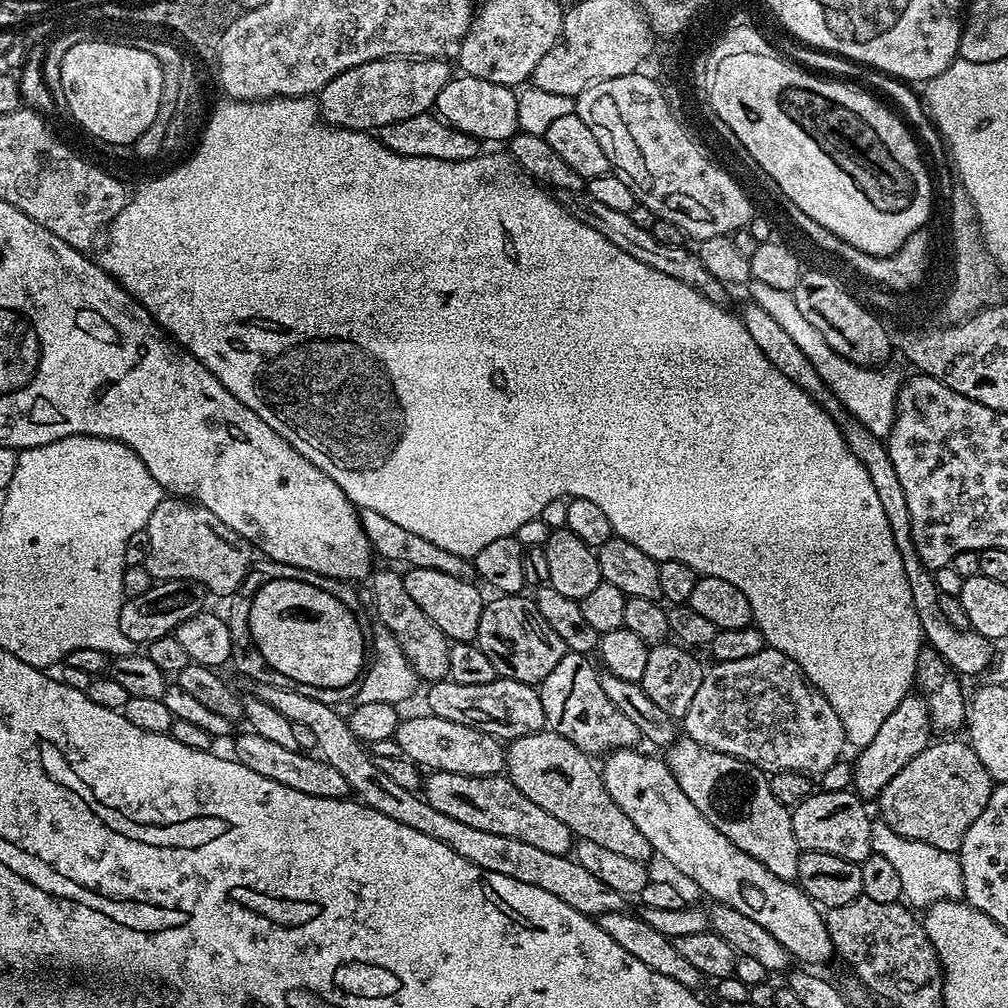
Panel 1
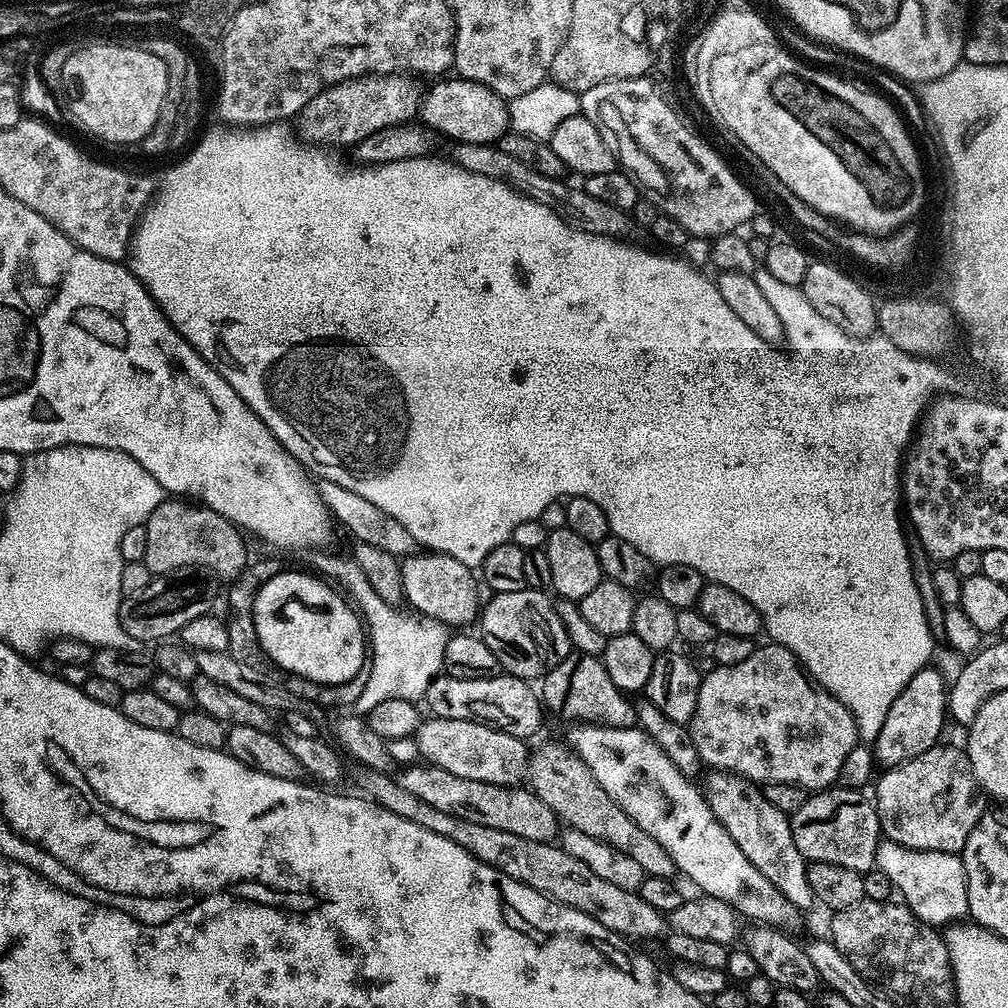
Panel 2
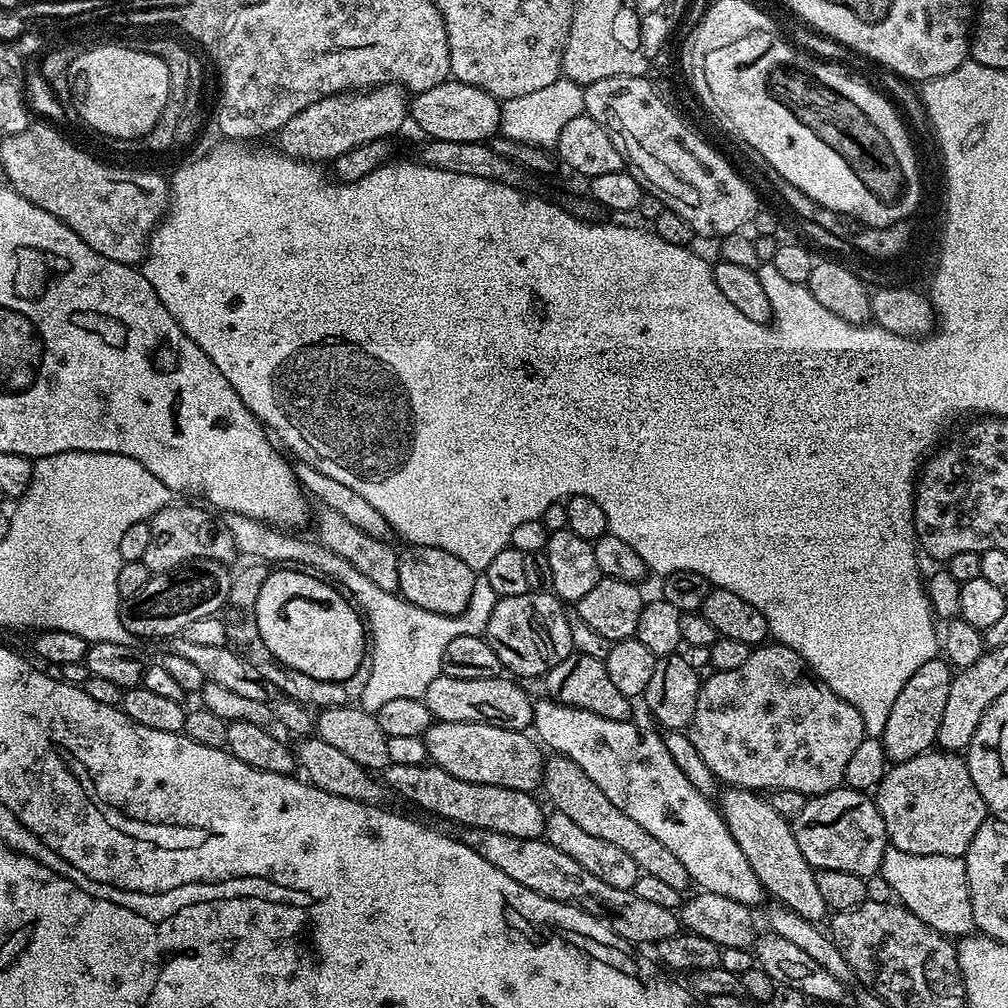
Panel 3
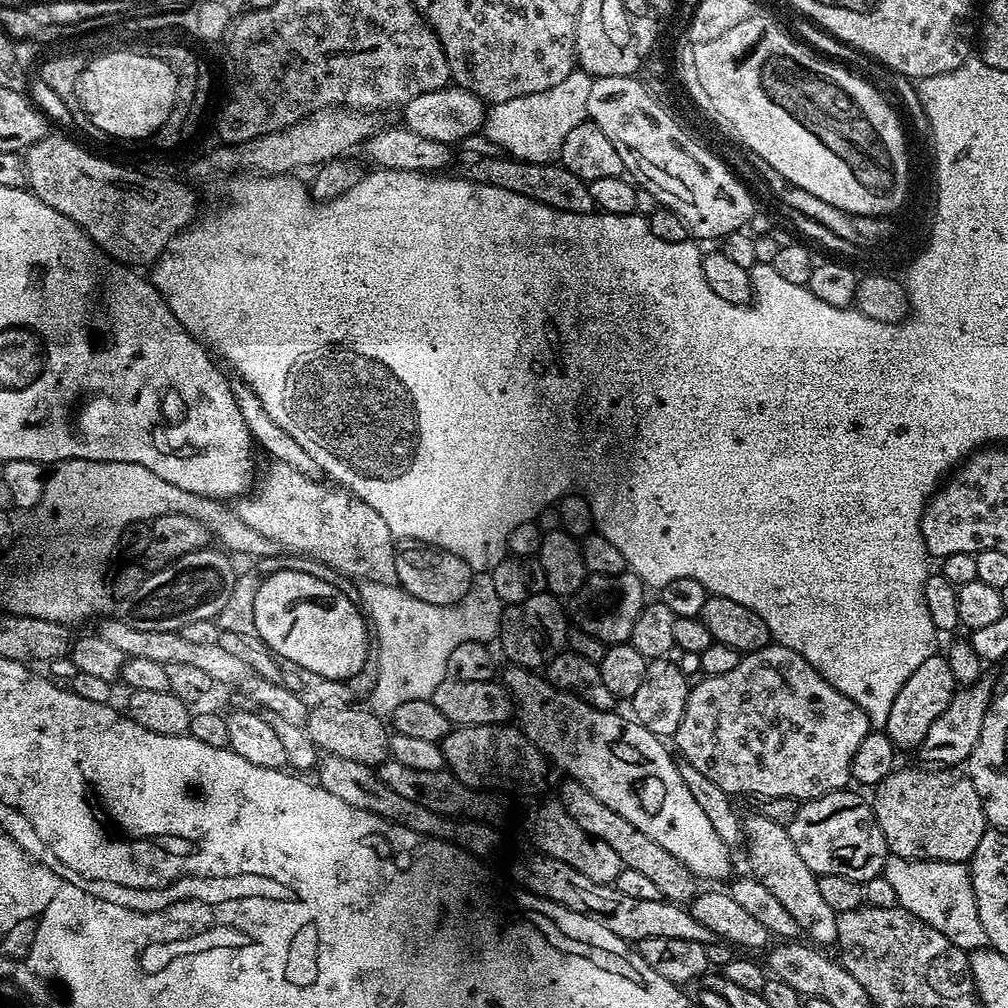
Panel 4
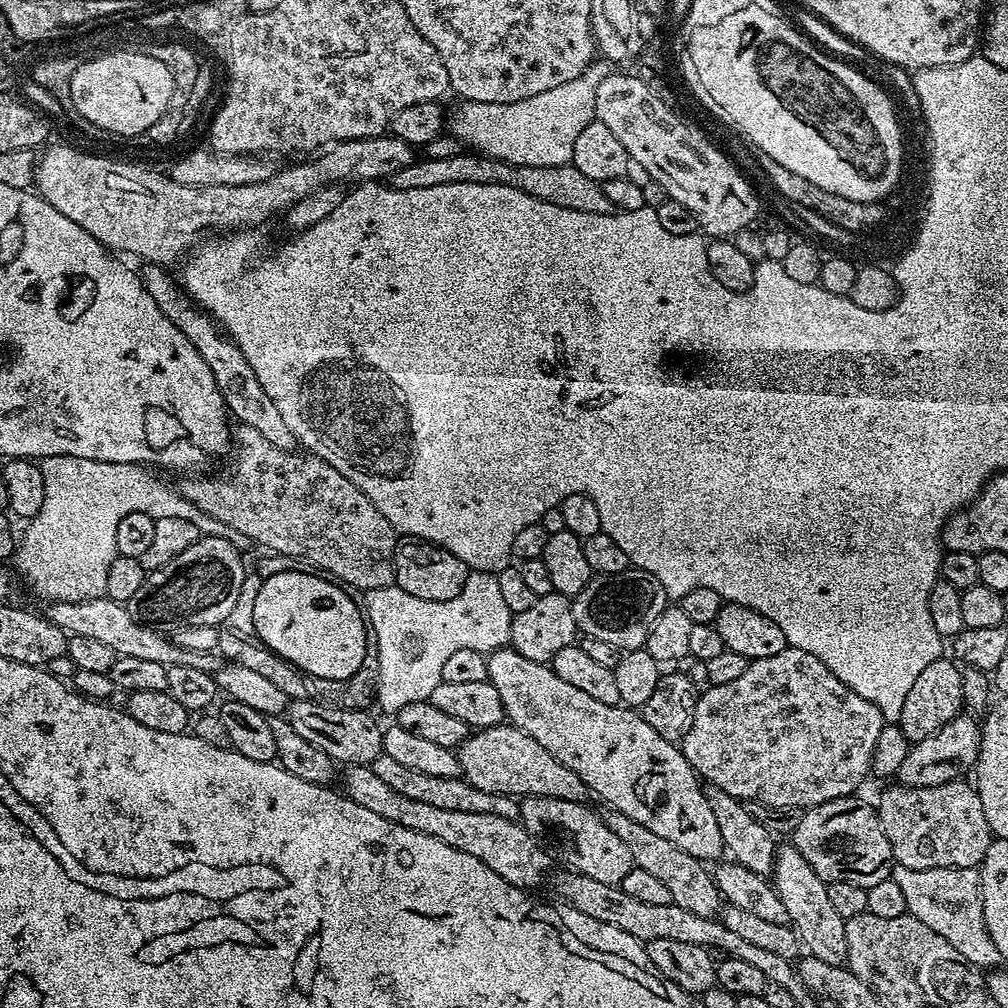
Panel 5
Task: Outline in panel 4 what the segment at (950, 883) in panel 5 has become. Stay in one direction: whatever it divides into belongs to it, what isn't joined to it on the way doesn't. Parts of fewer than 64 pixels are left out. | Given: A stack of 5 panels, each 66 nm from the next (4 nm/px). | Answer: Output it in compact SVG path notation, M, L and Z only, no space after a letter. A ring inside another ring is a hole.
M889 855L882 874L894 889L897 905L938 930L938 934L950 938L954 946L971 954L987 945L986 930L982 930L982 922L978 919L978 902L974 898L972 873L967 863L908 861Z

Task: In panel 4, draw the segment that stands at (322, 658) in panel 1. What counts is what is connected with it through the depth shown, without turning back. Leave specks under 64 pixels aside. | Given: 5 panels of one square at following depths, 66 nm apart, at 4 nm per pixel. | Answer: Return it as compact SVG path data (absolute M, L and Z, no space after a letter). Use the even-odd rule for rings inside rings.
M288 568L285 572L274 573L273 576L265 575L258 587L258 594L255 595L250 624L256 627L256 636L269 651L328 679L346 681L358 674L370 658L370 628L357 601L352 596L348 597L342 589L335 588L330 581L323 580L320 576L311 576L308 572L295 572Z

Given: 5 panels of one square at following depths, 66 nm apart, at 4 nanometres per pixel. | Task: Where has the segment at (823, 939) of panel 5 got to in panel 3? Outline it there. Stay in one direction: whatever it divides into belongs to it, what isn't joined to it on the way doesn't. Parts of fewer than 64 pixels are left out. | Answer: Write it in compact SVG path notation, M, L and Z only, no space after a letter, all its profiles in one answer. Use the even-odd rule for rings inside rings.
M728 788L725 789L725 794L722 798L722 806L720 805L720 814L724 819L725 825L731 836L738 842L739 848L750 862L751 869L754 870L755 876L759 878L765 891L772 895L774 894L777 900L783 907L795 910L808 921L818 924L826 914L828 907L822 899L822 894L818 891L816 884L815 871L812 865L806 862L805 855L802 850L798 849L797 840L793 834L792 824L782 818L780 814L771 806L771 803L764 799L762 800L759 793L751 789Z

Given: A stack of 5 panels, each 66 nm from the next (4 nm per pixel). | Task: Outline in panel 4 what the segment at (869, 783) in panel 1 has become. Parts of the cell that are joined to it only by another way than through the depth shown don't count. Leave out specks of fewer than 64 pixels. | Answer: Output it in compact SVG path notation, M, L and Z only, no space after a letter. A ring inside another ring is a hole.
M934 654L906 678L906 686L898 690L898 698L894 698L894 707L890 710L888 719L887 734L892 739L897 749L912 748L919 749L921 742L930 734L930 726L938 722L942 710L950 706L952 696L958 690L954 674L948 665L947 655Z

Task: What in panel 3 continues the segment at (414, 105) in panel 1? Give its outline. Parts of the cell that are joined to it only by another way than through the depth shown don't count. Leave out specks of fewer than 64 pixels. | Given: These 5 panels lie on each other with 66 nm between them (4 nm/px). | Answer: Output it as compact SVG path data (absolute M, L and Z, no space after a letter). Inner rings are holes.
M384 84L377 88L340 92L319 99L290 118L277 133L279 149L288 156L309 162L331 161L342 153L366 142L391 137L407 123L410 104L399 85Z

